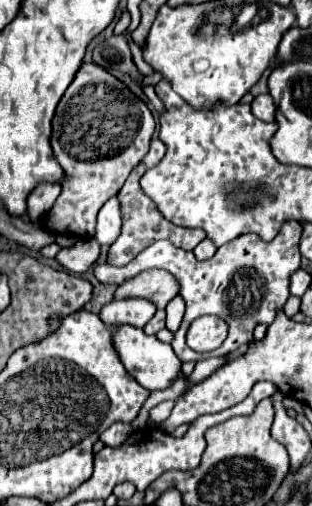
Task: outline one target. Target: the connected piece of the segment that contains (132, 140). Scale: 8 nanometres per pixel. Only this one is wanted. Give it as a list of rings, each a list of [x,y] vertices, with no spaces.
[[[83,63],[81,69],[77,71],[73,83],[67,87],[65,95],[61,97],[61,101],[59,101],[59,105],[57,105],[57,111],[55,111],[55,117],[53,117],[51,147],[53,147],[53,151],[55,151],[55,157],[57,157],[57,161],[59,161],[59,165],[61,165],[63,171],[65,171],[65,179],[63,179],[63,183],[61,183],[61,195],[57,197],[57,201],[55,201],[55,205],[51,207],[51,211],[45,215],[45,227],[47,227],[49,231],[53,231],[53,233],[69,233],[69,235],[77,235],[77,237],[93,237],[93,235],[95,235],[95,217],[97,217],[99,209],[103,207],[103,203],[105,203],[111,195],[117,195],[117,191],[123,187],[127,175],[131,173],[131,169],[147,155],[147,151],[149,151],[149,141],[151,141],[153,131],[155,131],[155,121],[153,121],[153,115],[151,115],[149,107],[147,107],[139,97],[135,97],[135,95],[127,89],[127,85],[123,85],[115,75],[111,75],[111,73],[105,71],[103,67],[99,67],[99,65],[95,65],[95,63]]]

